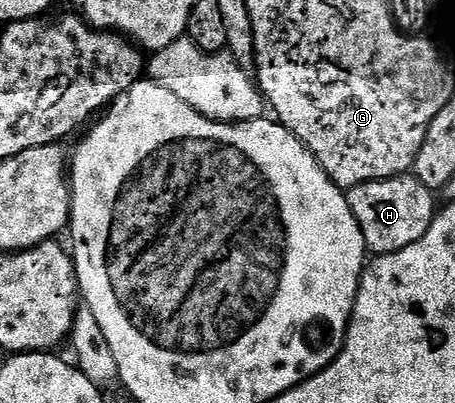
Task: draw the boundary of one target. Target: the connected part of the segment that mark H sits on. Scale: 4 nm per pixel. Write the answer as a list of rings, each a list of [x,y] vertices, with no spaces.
[[[413,176],[383,178],[379,182],[366,182],[346,191],[347,203],[363,233],[363,239],[372,255],[396,254],[409,244],[417,244],[429,232],[436,216],[436,195]]]

